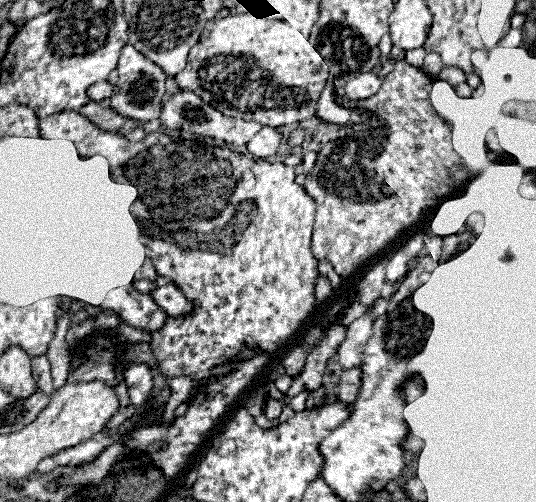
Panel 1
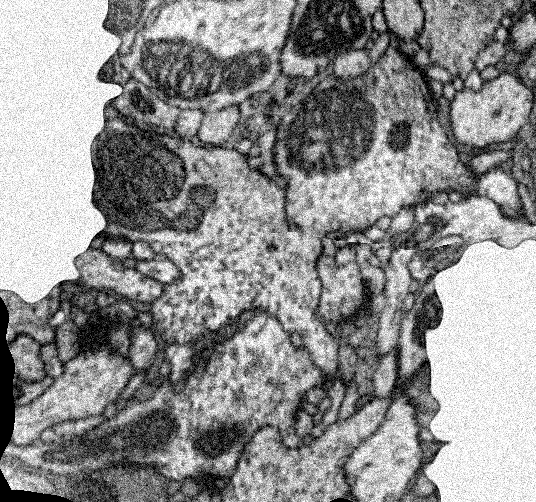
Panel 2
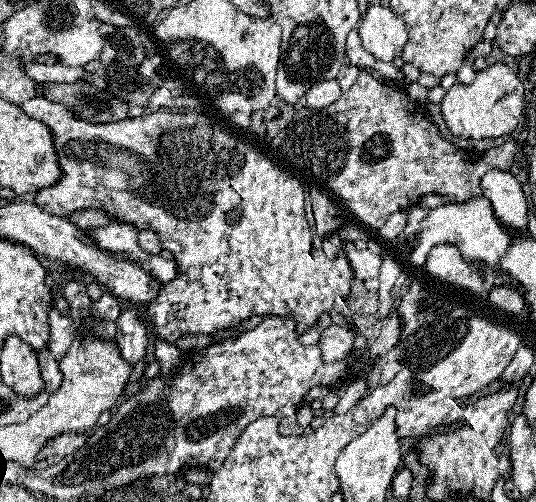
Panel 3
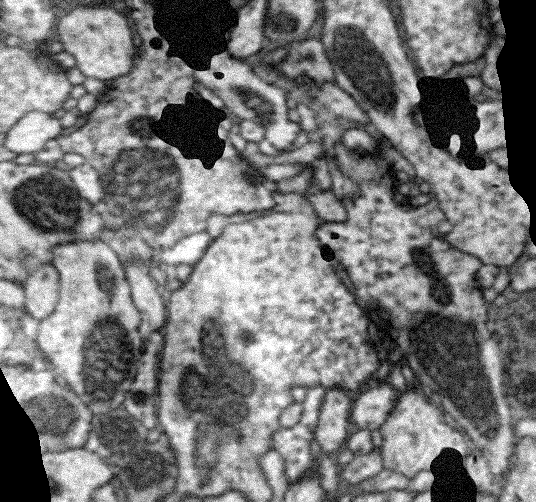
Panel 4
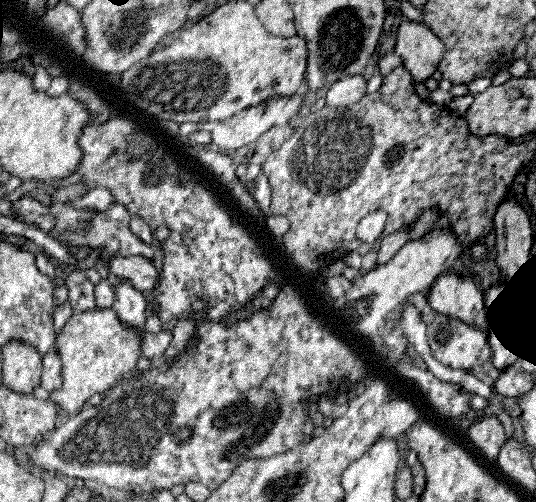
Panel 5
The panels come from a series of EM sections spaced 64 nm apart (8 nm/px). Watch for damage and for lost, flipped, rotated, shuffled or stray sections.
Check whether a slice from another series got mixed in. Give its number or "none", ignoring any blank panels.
none

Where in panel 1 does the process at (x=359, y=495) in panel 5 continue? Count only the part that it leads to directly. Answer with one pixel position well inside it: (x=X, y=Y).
(x=424, y=320)

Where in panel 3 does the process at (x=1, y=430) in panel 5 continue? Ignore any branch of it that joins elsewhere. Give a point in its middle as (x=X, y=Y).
(x=66, y=445)

